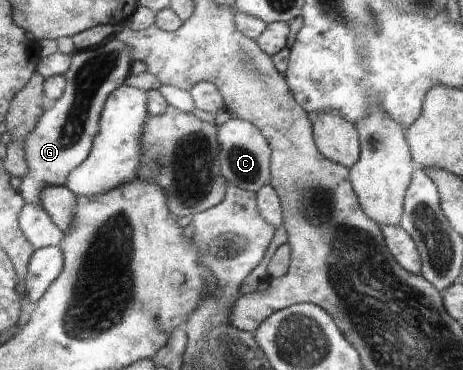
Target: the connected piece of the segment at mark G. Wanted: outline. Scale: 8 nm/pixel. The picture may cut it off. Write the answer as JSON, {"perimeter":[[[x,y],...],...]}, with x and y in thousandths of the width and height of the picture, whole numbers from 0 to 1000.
{"perimeter":[[[248,100],[197,135],[158,143],[153,176],[138,200],[143,232],[127,278],[89,311],[52,378],[60,468],[45,486],[41,511],[58,554],[89,549],[89,527],[106,503],[145,500],[149,473],[197,414],[205,365],[216,354],[214,311],[222,308],[222,278],[231,278],[244,241],[257,241],[281,203],[283,151],[287,138],[276,119]]]}

